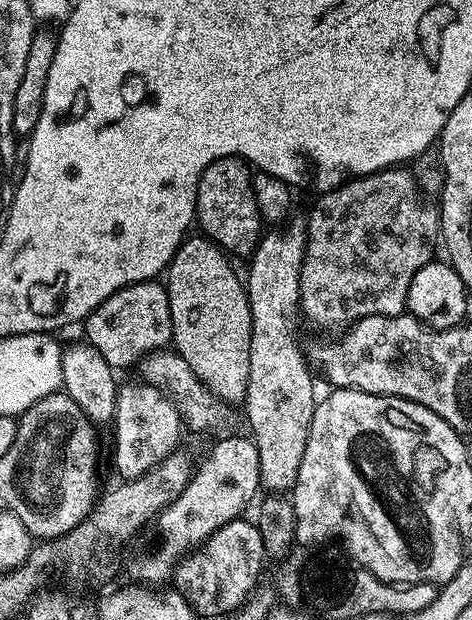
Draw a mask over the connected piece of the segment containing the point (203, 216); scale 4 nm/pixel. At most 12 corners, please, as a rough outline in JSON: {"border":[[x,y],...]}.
{"border":[[231,155],[198,181],[195,222],[229,256],[251,256],[262,220],[253,172]]}

